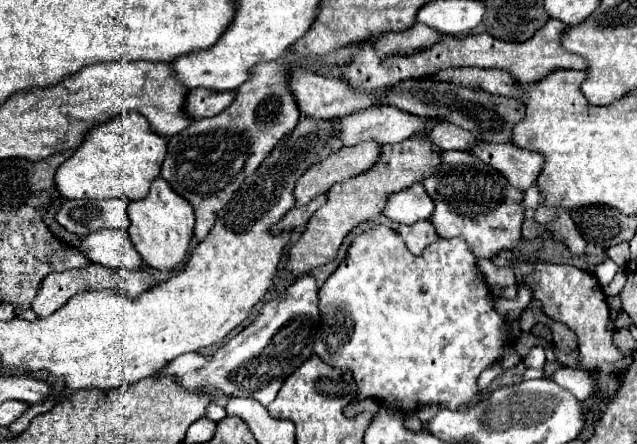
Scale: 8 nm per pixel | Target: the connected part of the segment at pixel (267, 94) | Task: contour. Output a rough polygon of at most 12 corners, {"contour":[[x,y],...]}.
{"contour":[[256,64],[234,102],[170,136],[160,176],[208,236],[238,184],[300,120],[284,76]]}

